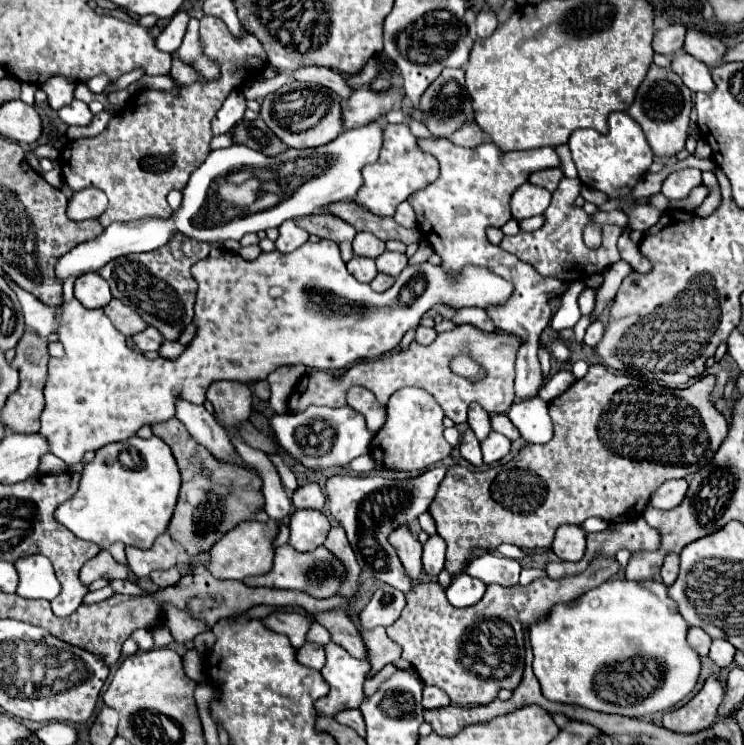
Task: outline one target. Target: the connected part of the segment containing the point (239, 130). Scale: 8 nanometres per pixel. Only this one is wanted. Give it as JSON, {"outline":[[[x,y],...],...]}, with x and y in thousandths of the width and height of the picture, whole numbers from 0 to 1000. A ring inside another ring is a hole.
{"outline":[[[349,157],[341,162],[331,162],[331,160],[320,162],[312,173],[312,192],[331,195],[358,208],[374,208],[387,200],[382,192],[376,192],[376,187],[371,187],[371,181],[355,168]]]}

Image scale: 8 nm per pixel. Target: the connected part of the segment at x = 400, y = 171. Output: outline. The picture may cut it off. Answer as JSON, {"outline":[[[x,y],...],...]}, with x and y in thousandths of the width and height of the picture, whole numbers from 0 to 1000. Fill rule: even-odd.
{"outline":[[[540,133],[540,149],[546,154],[546,162],[538,168],[519,168],[516,173],[516,195],[511,203],[511,211],[505,219],[492,221],[487,227],[489,248],[478,259],[481,275],[495,281],[497,286],[505,286],[511,291],[530,291],[532,278],[546,270],[554,259],[575,251],[581,243],[589,240],[591,224],[589,213],[562,197],[562,187],[548,173],[548,160],[554,154],[554,144],[548,133]]]}

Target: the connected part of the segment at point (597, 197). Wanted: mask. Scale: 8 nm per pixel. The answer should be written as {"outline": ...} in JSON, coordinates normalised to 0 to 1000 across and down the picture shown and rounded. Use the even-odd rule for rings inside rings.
{"outline":[[[788,250],[782,251],[780,262],[785,266],[786,270],[794,271],[801,277],[806,277],[817,268],[815,262],[812,262],[809,258]]]}

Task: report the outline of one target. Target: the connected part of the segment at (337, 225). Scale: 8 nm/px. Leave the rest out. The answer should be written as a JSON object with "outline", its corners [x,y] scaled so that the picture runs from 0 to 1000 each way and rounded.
{"outline":[[[441,283],[438,286],[422,286],[422,289],[414,289],[414,291],[406,291],[403,297],[398,294],[398,302],[403,302],[414,313],[422,313],[433,321],[446,321],[449,326],[454,326],[460,348],[465,353],[476,345],[473,321],[478,315],[478,307],[470,299],[460,297],[457,291],[452,291]]]}

